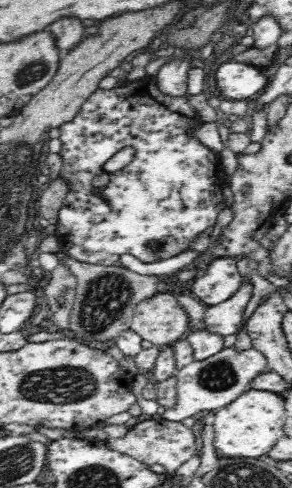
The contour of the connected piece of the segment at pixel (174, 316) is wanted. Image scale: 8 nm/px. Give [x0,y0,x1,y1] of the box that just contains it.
[130,292,191,347]

